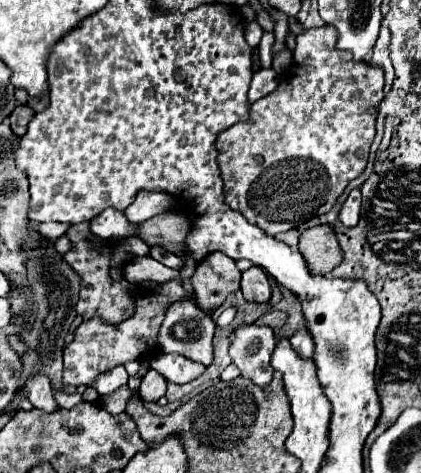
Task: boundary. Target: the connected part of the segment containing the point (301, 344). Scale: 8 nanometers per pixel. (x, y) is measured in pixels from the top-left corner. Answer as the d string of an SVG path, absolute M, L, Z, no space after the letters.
M298 328L294 332L294 336L290 338L292 342L292 348L296 348L296 352L300 352L302 356L308 356L312 358L312 348L314 348L314 342L312 342L312 336L306 328Z

